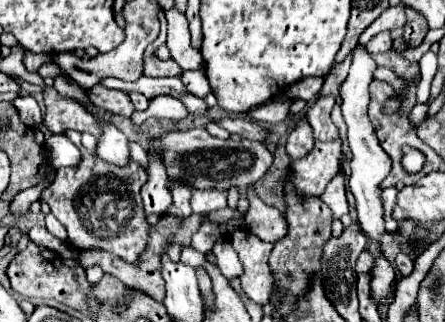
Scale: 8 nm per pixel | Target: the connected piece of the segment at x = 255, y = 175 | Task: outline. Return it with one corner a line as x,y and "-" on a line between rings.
180,130
180,132
170,132
158,140
150,142
150,150
154,146
162,146
166,154
166,168
168,168
168,178
186,178
190,186
194,188
220,188
220,190
230,190
232,186
240,188
240,198
244,200
246,208
246,188
260,180
268,166
272,164
272,152
256,140
218,140
208,134
208,130

